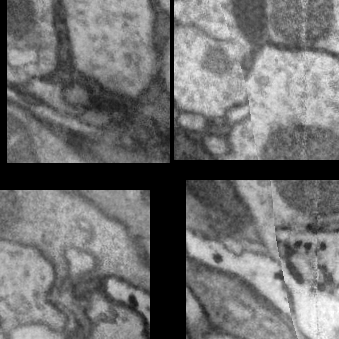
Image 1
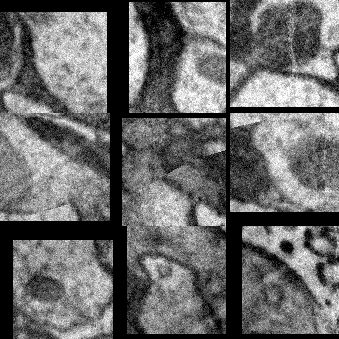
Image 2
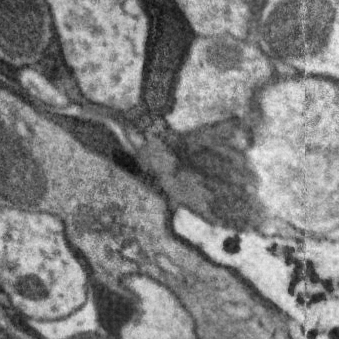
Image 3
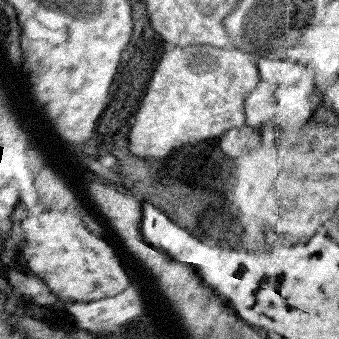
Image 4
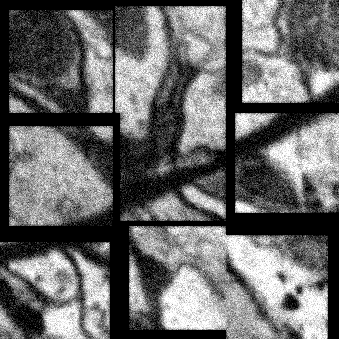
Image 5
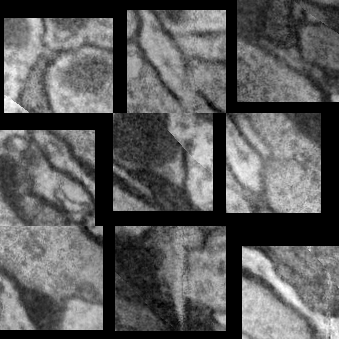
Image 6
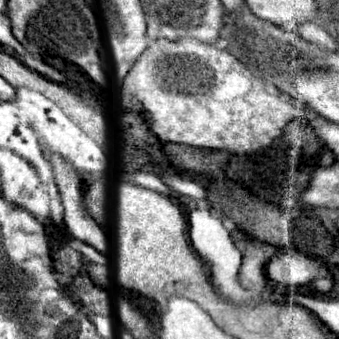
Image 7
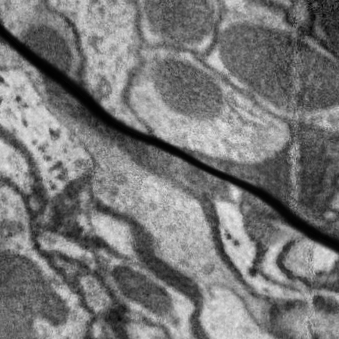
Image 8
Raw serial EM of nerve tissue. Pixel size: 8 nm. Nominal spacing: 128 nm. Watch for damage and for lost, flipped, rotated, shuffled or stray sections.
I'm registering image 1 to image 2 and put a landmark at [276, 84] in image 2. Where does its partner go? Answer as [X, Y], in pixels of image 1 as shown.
[289, 55]

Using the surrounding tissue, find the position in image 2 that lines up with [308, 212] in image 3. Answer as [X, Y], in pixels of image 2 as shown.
[328, 188]

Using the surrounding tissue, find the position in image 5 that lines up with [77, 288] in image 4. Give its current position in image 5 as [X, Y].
[35, 291]

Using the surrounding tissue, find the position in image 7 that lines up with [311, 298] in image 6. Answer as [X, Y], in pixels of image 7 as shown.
[269, 270]

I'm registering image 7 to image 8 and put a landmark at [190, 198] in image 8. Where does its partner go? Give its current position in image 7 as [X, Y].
[168, 210]

